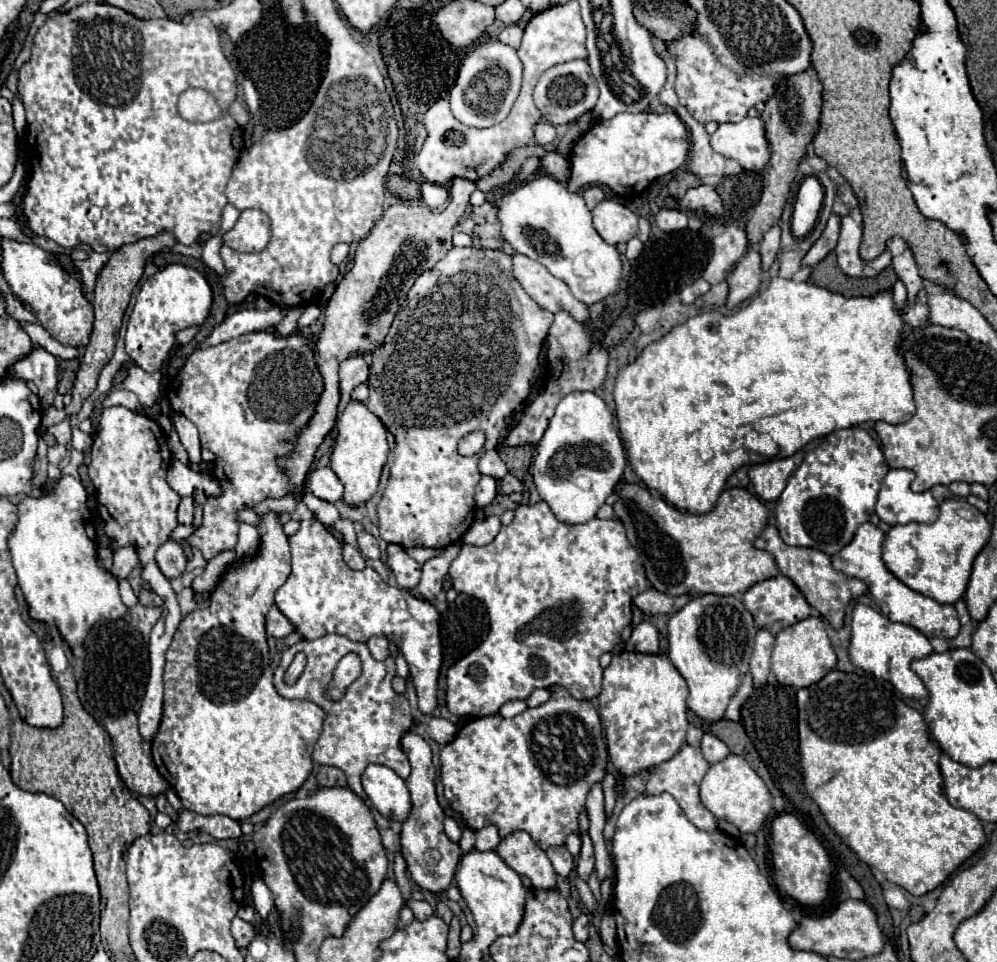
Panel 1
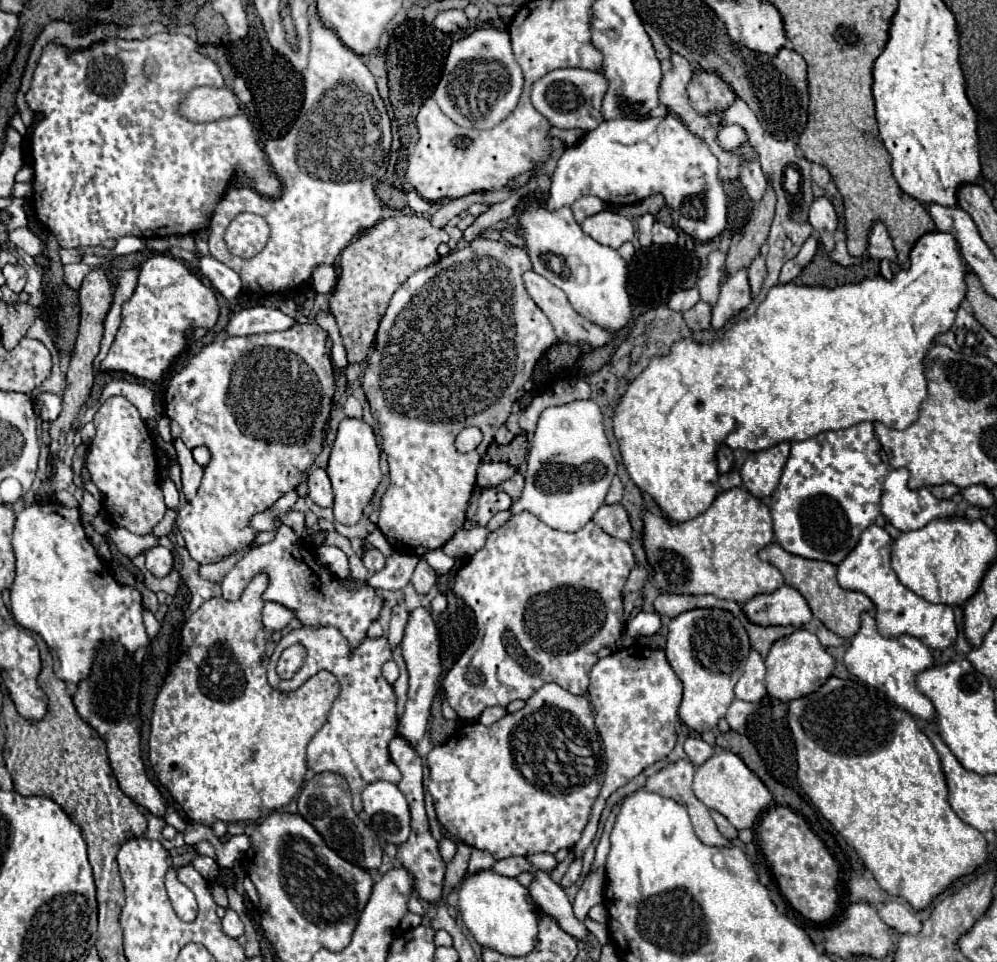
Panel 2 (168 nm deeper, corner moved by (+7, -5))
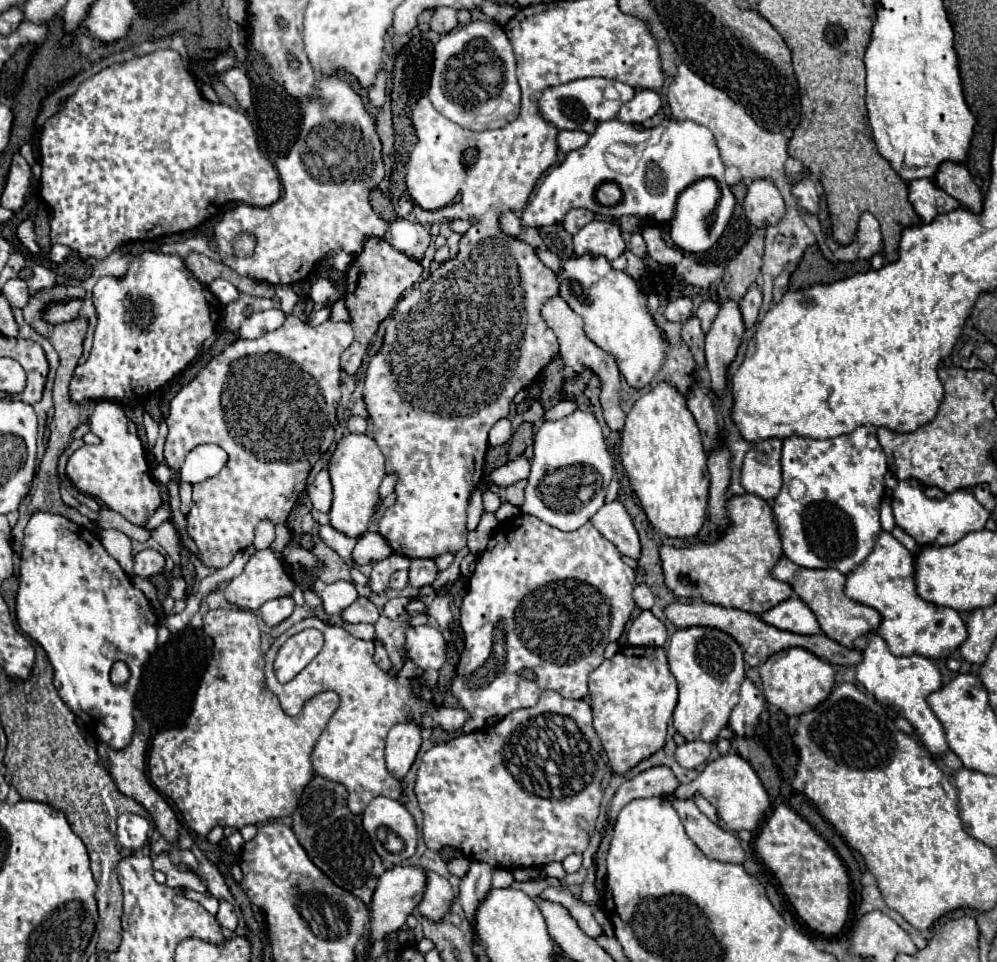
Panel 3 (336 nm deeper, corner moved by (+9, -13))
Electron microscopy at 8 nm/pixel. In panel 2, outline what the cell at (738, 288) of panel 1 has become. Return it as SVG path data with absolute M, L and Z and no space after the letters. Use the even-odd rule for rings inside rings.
M740 269L736 275L726 277L726 281L720 287L720 297L718 303L712 309L712 331L718 331L724 327L724 323L744 311L750 305L750 285L748 285L748 275L746 269Z

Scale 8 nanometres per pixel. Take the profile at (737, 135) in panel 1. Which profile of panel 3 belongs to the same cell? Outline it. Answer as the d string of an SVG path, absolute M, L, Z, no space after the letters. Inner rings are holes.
M760 179L748 185L748 193L744 199L744 211L752 225L770 225L778 223L784 215L784 201L774 183Z

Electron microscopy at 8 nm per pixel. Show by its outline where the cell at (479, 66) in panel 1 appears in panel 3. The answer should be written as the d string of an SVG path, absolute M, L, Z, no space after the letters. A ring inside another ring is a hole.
M472 21L466 27L458 27L446 33L434 45L434 71L430 79L428 97L436 111L470 131L500 129L512 123L520 113L520 87L516 79L516 59L504 29L486 21Z

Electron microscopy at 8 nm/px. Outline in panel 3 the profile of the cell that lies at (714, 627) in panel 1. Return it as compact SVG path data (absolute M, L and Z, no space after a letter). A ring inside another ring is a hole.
M686 627L670 637L670 671L678 681L680 699L674 711L674 727L686 741L716 741L738 703L738 687L744 679L744 651L724 631L712 627Z

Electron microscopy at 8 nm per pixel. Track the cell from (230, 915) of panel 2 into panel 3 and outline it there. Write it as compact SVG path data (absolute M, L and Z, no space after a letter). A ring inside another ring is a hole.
M220 901L220 911L218 911L216 919L218 919L218 921L220 921L220 925L222 925L224 929L228 929L228 931L236 931L236 927L238 927L236 913L234 913L232 905L230 905L230 903L226 903L226 901Z

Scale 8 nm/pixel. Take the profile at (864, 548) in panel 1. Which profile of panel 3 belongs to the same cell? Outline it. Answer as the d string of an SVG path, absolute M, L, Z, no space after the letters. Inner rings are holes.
M886 531L880 533L872 553L846 577L844 593L882 615L876 633L888 643L894 655L924 655L930 659L944 659L966 639L966 627L958 611L936 607L918 597L914 587L914 559L912 555Z

